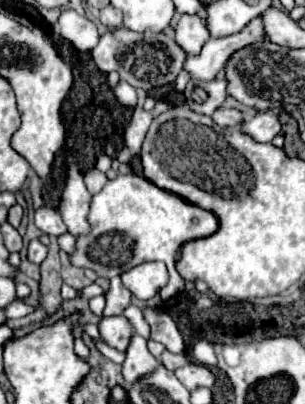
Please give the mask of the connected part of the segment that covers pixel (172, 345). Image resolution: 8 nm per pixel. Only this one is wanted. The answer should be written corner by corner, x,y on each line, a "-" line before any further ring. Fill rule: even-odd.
146,308
144,316
146,316
146,322
150,324
150,330
152,330
150,338
152,340
164,344
164,348
170,350
170,352
174,352
174,354
184,352
184,342
182,342
180,330
178,330
176,322
166,312

